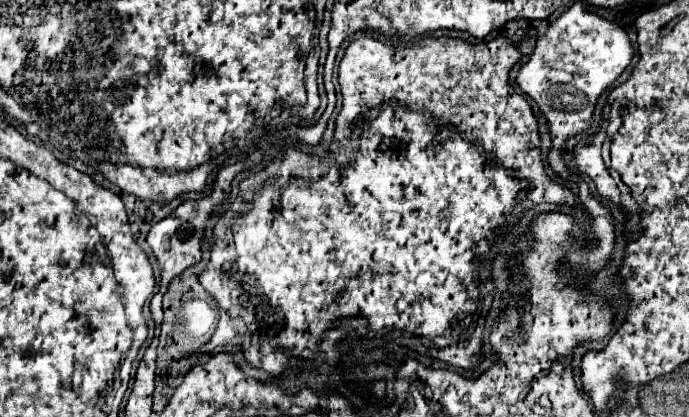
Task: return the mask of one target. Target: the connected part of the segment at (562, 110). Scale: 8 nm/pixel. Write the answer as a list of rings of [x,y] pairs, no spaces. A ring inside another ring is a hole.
[[[574,2],[574,6],[550,20],[546,34],[536,40],[530,60],[518,70],[518,86],[538,104],[548,122],[552,140],[552,150],[548,154],[550,166],[552,154],[564,146],[564,140],[590,124],[598,96],[622,74],[632,56],[634,50],[626,32],[584,10],[582,2]]]

